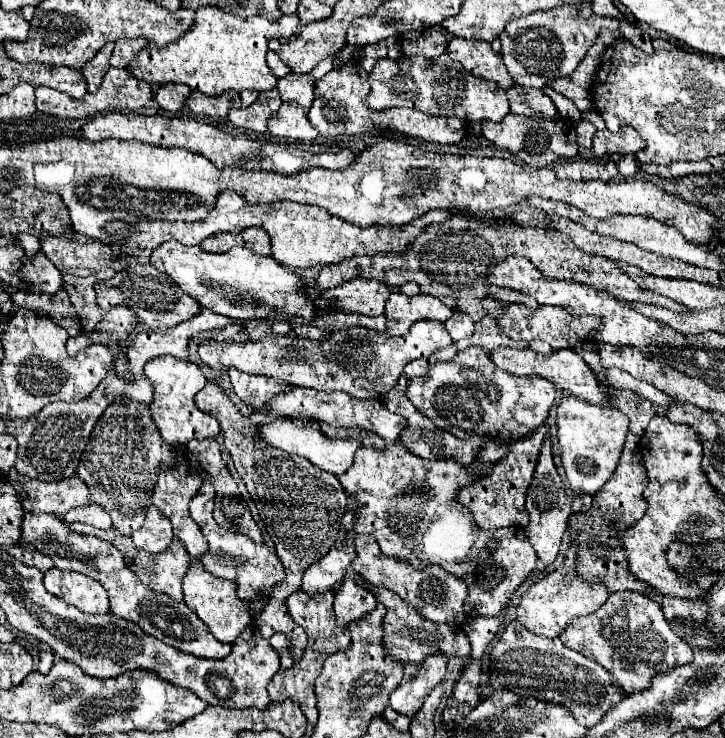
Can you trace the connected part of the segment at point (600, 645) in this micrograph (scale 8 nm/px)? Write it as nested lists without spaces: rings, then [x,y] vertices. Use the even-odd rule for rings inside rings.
[[[631,590],[613,592],[597,612],[573,618],[559,638],[565,646],[607,668],[627,694],[647,688],[655,674],[693,660],[691,646],[669,628],[661,606],[649,596]]]

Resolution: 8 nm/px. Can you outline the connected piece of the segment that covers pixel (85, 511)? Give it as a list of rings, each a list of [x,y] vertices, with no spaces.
[[[91,504],[91,506],[69,510],[65,514],[65,522],[67,524],[69,522],[85,522],[85,524],[91,524],[91,526],[101,528],[101,530],[109,530],[111,528],[111,516],[99,504]]]

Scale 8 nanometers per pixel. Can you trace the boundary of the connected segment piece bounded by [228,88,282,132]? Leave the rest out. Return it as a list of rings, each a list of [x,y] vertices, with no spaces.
[[[274,88],[269,92],[261,92],[261,96],[246,109],[230,110],[228,118],[230,122],[241,126],[241,128],[265,132],[267,130],[267,118],[279,110],[281,102],[277,88]]]

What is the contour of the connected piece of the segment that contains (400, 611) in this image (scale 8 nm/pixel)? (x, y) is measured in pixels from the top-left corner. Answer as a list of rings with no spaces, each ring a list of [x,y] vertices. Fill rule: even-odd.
[[[365,582],[365,586],[369,590],[373,590],[375,598],[379,602],[383,602],[387,608],[387,616],[383,620],[383,628],[385,628],[383,642],[385,642],[385,648],[389,650],[391,656],[397,656],[405,664],[421,664],[433,652],[443,652],[449,658],[469,658],[471,646],[469,646],[465,630],[461,630],[461,628],[457,630],[453,626],[429,622],[427,618],[421,618],[421,614],[417,614],[417,610],[413,606],[409,606],[409,602],[399,598],[395,592],[389,592],[387,588],[375,588],[367,582]]]

